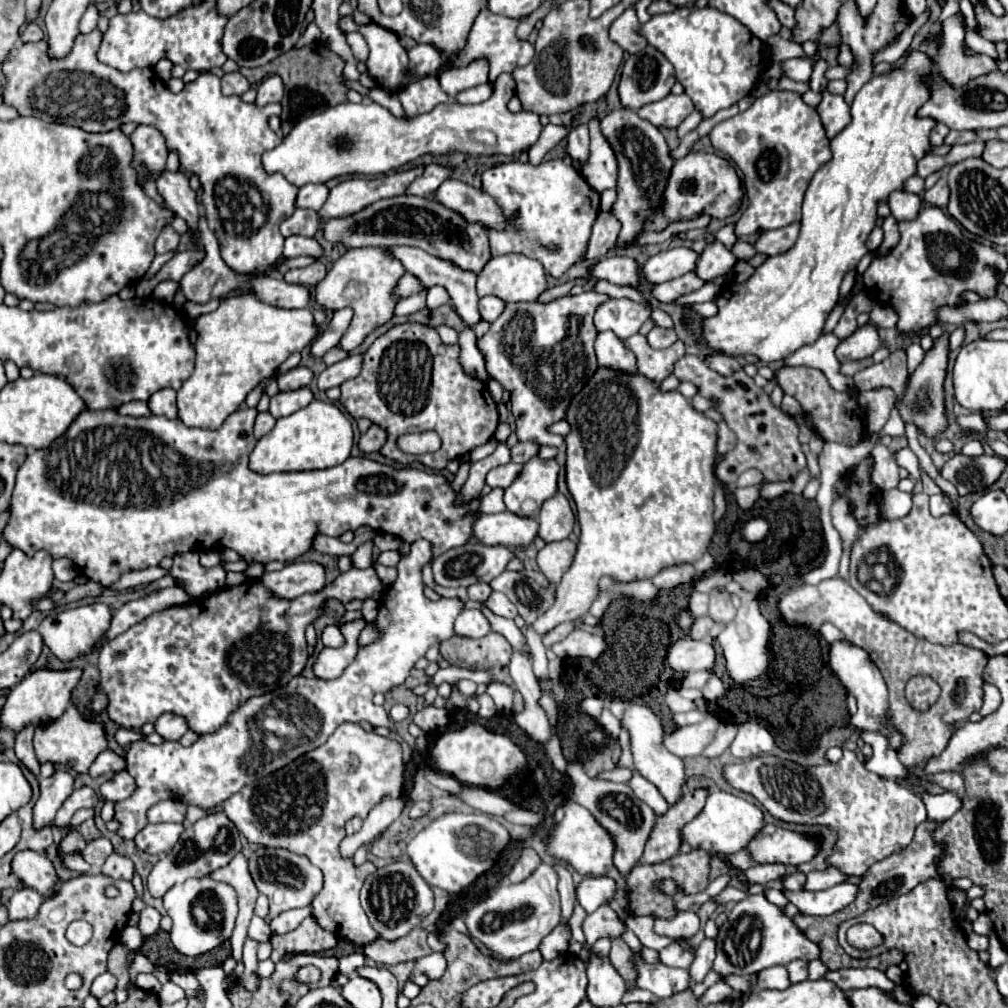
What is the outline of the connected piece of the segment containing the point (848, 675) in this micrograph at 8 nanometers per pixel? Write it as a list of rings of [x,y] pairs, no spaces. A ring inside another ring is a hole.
[[[841,640],[841,642],[833,642],[829,646],[829,668],[831,672],[841,680],[843,688],[857,698],[857,714],[851,718],[853,726],[857,728],[863,728],[863,730],[881,730],[883,734],[889,736],[889,744],[891,748],[899,748],[901,746],[901,734],[895,732],[887,722],[887,686],[881,678],[881,672],[877,668],[877,664],[871,660],[871,656],[861,648],[861,646],[855,646],[853,642],[849,640]]]

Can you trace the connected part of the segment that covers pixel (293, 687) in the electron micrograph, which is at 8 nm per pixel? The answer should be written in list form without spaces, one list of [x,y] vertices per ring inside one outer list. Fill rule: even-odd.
[[[413,542],[411,554],[401,558],[397,566],[397,582],[389,586],[387,596],[381,600],[379,616],[375,618],[383,632],[379,642],[361,648],[357,658],[339,678],[291,678],[281,690],[253,696],[243,702],[229,714],[227,722],[217,732],[203,734],[187,748],[179,742],[163,742],[159,746],[149,742],[131,744],[125,758],[127,772],[135,778],[135,790],[127,800],[115,802],[115,820],[119,822],[117,834],[123,840],[133,840],[135,834],[149,824],[149,806],[161,800],[179,800],[201,806],[203,810],[215,808],[243,786],[249,786],[257,778],[265,778],[297,760],[301,754],[315,750],[345,722],[369,722],[373,726],[389,728],[391,722],[385,708],[371,702],[375,692],[387,692],[393,686],[401,686],[429,646],[449,640],[455,634],[453,622],[463,610],[461,600],[441,598],[431,602],[423,596],[421,566],[427,562],[431,562],[429,542]]]

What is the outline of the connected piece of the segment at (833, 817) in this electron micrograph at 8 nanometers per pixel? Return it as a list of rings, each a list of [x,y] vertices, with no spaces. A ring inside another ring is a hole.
[[[849,748],[843,750],[843,760],[815,766],[815,768],[803,768],[789,760],[781,760],[777,756],[765,754],[765,756],[757,756],[747,762],[741,762],[741,764],[725,766],[725,778],[731,782],[733,788],[755,796],[779,820],[797,822],[797,824],[827,824],[827,826],[835,828],[839,840],[837,840],[833,854],[829,856],[829,864],[837,866],[841,872],[845,872],[849,876],[851,874],[863,876],[871,864],[891,856],[893,852],[903,850],[911,842],[915,828],[927,818],[925,804],[917,794],[897,786],[895,782],[891,782],[887,778],[881,778],[881,776],[869,772],[861,764],[857,754]]]

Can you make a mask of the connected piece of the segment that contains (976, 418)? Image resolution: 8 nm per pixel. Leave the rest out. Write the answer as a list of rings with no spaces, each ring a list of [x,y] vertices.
[[[978,413],[960,415],[957,417],[957,423],[962,428],[970,428],[979,432],[985,432],[987,430],[984,421],[985,419]]]

